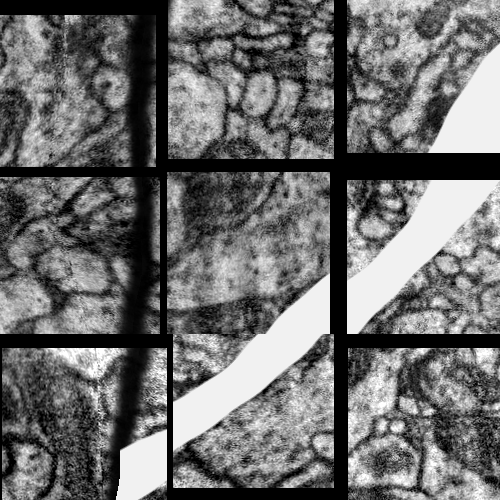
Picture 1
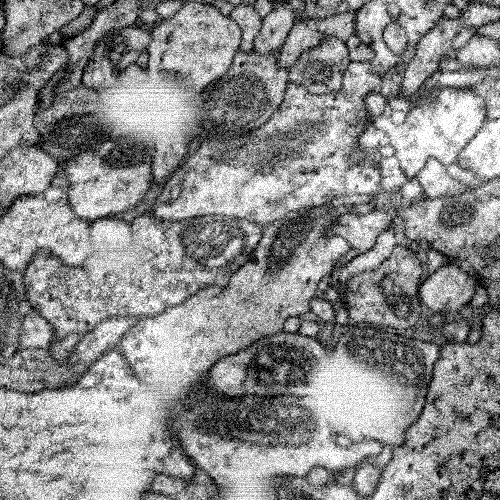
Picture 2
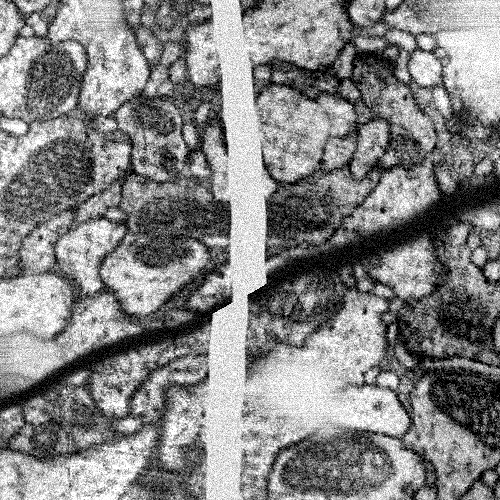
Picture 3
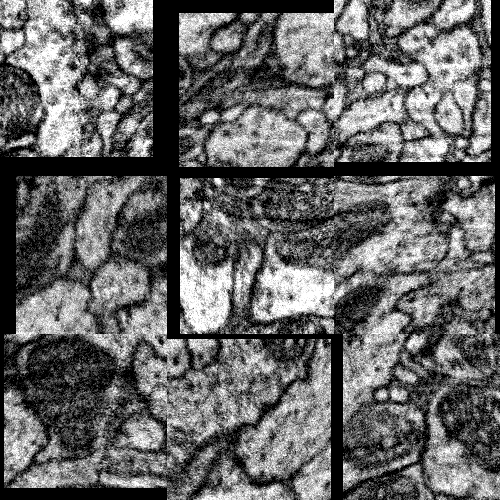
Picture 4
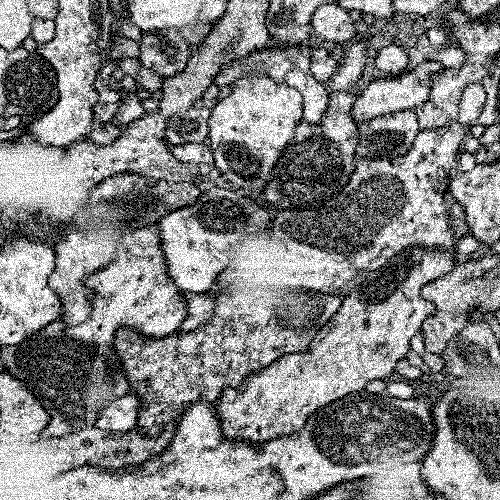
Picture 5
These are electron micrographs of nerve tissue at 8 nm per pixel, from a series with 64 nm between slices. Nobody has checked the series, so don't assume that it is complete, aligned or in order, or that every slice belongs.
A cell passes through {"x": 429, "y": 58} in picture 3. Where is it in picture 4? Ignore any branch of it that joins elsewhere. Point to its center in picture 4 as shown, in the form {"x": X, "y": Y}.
{"x": 373, "y": 82}

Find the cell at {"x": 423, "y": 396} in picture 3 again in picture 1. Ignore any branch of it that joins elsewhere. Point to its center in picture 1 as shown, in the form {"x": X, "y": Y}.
{"x": 475, "y": 466}

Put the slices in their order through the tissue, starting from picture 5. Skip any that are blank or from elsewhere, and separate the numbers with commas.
5, 4, 2, 1, 3

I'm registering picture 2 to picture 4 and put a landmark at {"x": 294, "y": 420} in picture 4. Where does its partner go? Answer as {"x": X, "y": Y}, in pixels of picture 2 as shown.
{"x": 198, "y": 322}

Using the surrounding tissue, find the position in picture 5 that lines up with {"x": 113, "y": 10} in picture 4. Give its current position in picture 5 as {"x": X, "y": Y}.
{"x": 138, "y": 1}

